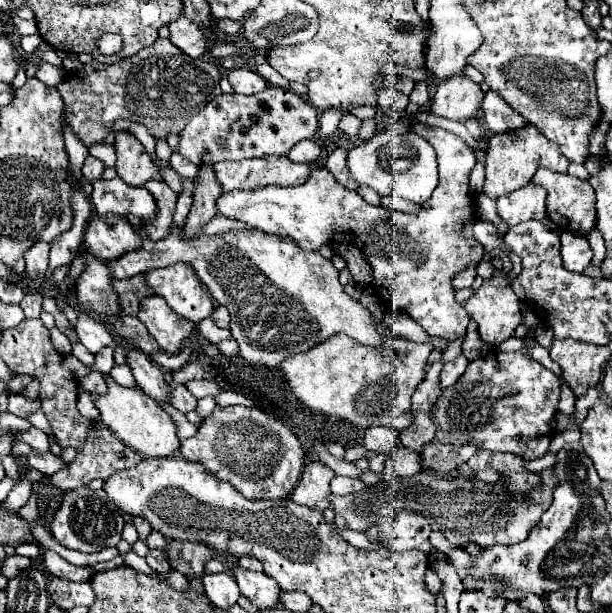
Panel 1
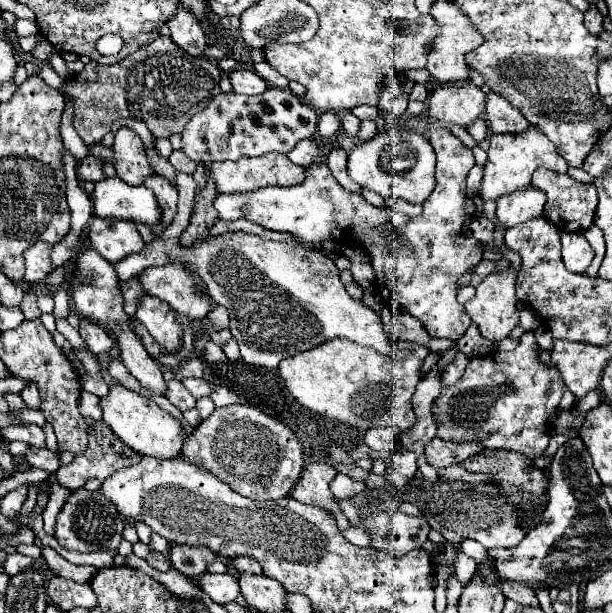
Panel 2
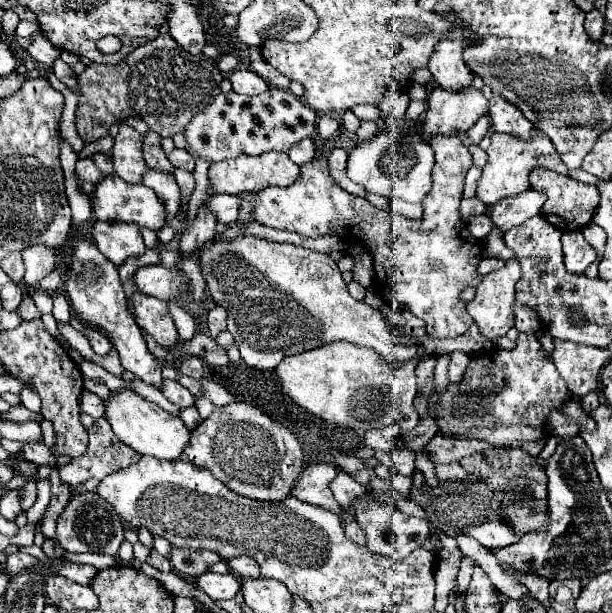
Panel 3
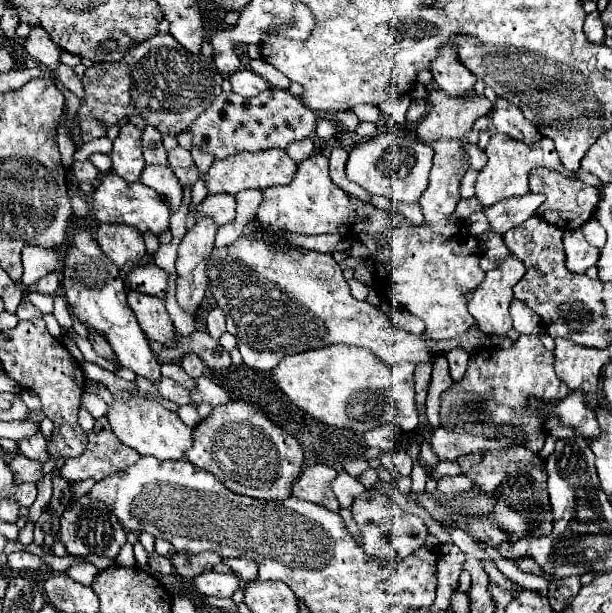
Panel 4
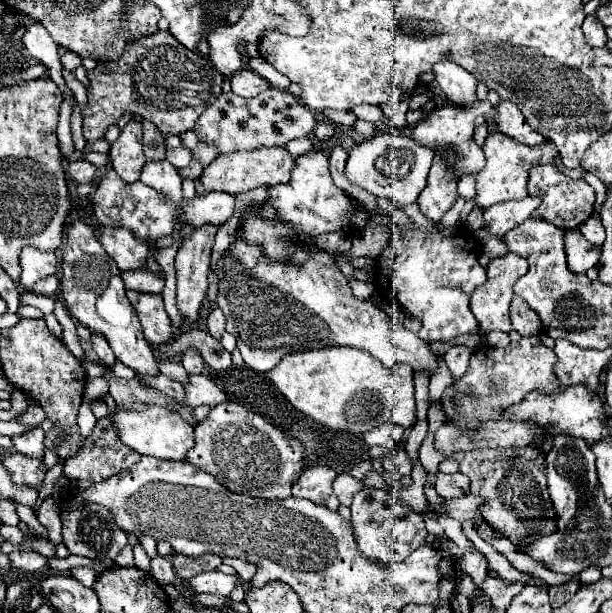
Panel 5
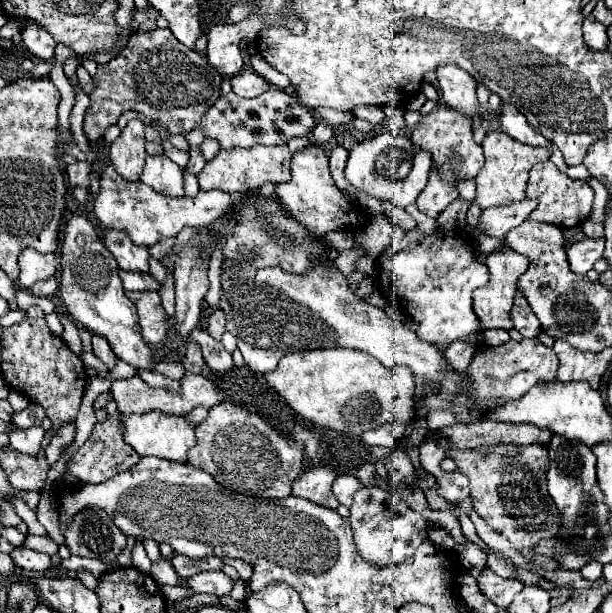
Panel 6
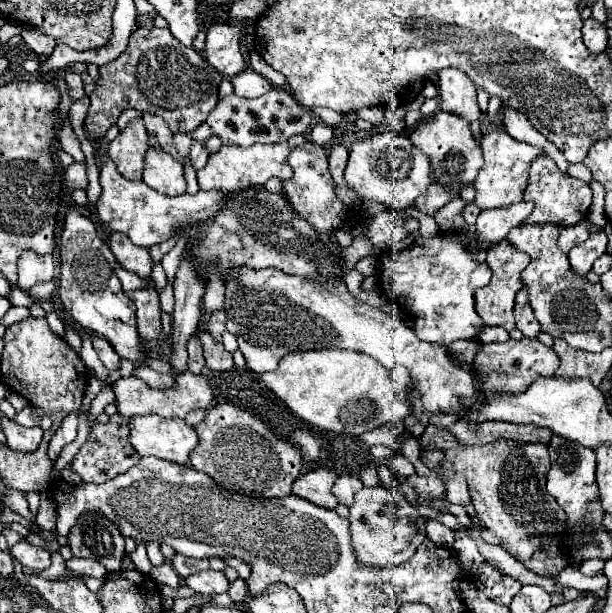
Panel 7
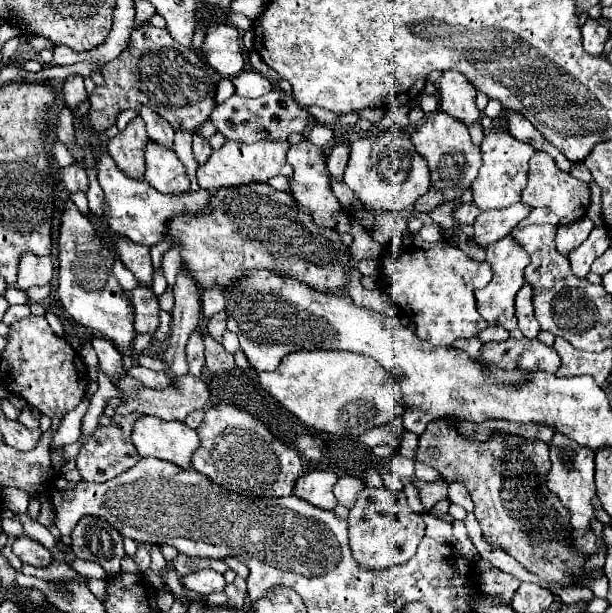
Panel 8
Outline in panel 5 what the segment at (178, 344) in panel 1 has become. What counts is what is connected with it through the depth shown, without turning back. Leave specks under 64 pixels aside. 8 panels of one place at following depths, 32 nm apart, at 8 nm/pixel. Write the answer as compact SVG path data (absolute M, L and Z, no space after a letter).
M128 290L128 300L140 318L144 338L150 344L166 344L172 340L172 334L174 334L172 322L164 310L160 296Z

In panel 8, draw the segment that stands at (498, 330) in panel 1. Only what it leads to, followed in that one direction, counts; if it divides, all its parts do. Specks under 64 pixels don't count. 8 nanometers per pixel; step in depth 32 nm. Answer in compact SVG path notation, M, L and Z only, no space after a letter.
M506 236L506 238L502 238L496 244L486 248L486 262L490 264L494 276L486 288L476 290L476 304L478 304L480 316L484 316L484 320L488 324L500 324L506 330L516 328L518 322L514 316L514 296L524 286L522 272L528 266L528 260L530 260L530 256L512 240L512 236Z

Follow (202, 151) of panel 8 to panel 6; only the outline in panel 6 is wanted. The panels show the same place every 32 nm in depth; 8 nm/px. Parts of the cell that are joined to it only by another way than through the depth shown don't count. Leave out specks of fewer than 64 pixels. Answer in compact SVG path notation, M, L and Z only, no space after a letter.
M194 146L194 148L190 148L190 162L188 162L188 172L192 172L194 176L198 176L200 172L202 172L202 168L204 168L204 158L202 158L202 154L200 154L200 150L198 150L198 146Z

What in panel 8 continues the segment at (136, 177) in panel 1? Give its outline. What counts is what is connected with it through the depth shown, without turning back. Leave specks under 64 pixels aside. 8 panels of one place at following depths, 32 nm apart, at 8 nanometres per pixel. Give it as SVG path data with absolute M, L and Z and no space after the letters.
M136 116L116 138L108 142L108 154L128 178L138 180L144 174L146 144L148 144L148 134L144 128L144 120Z

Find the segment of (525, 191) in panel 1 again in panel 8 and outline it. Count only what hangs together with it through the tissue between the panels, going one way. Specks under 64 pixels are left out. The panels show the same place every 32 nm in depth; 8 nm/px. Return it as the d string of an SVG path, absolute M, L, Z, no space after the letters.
M518 202L518 204L508 206L508 208L480 212L480 216L474 222L474 230L476 230L474 240L476 240L476 244L486 248L486 246L494 244L496 240L502 240L504 236L508 236L512 232L512 228L520 220L524 220L530 214L530 210L532 208Z

